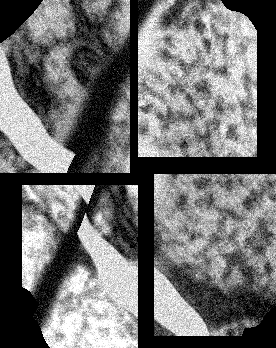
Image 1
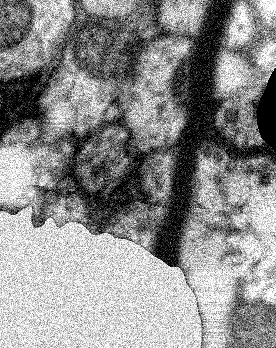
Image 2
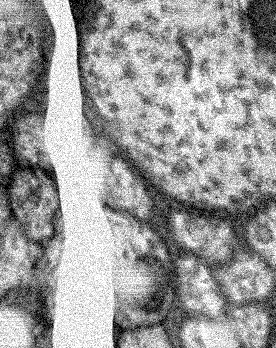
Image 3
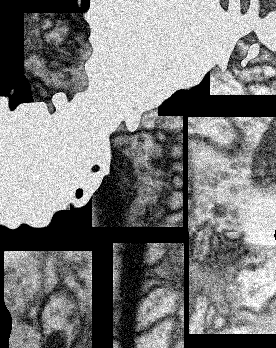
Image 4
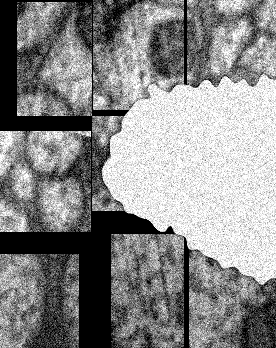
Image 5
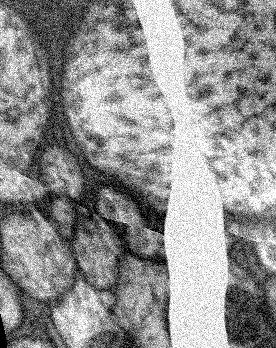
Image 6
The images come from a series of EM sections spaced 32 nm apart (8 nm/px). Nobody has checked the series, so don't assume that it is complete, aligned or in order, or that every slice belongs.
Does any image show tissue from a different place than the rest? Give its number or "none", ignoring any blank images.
4

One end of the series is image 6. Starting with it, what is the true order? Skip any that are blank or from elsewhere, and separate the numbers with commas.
6, 1, 2, 3, 5

